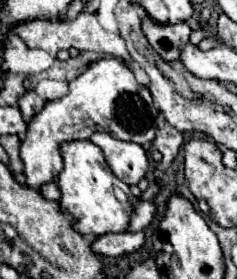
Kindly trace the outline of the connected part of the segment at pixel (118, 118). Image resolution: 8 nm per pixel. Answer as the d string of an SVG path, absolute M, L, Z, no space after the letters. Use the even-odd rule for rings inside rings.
M104 58L88 66L88 70L70 82L66 96L48 102L28 124L26 138L20 146L20 158L24 162L26 186L40 190L42 184L54 182L62 170L60 142L86 140L94 130L104 130L118 140L146 144L154 140L158 108L152 102L152 94L142 86L134 74L118 60Z

